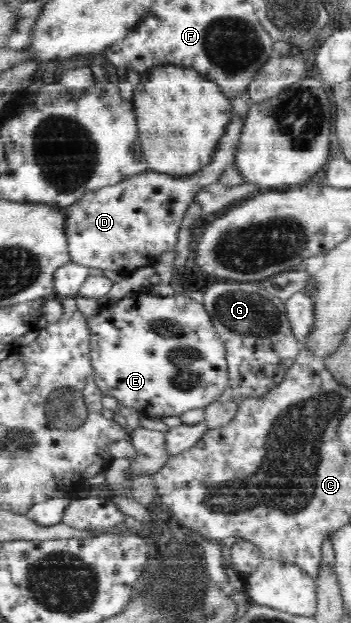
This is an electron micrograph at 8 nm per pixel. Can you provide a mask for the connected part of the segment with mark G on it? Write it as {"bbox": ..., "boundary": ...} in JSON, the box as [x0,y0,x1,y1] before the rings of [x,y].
{"bbox":[204,281,302,432],"boundary":[[[212,281],[210,287],[204,291],[204,308],[212,319],[212,324],[227,349],[226,362],[228,374],[231,375],[231,384],[222,396],[214,403],[210,403],[205,408],[205,427],[208,432],[212,432],[218,427],[224,427],[231,423],[239,411],[239,405],[244,399],[262,398],[268,392],[284,381],[284,377],[296,364],[302,343],[298,342],[295,333],[292,331],[291,323],[288,320],[286,305],[278,297],[267,293],[262,285],[257,282],[237,282],[237,281]]]}

